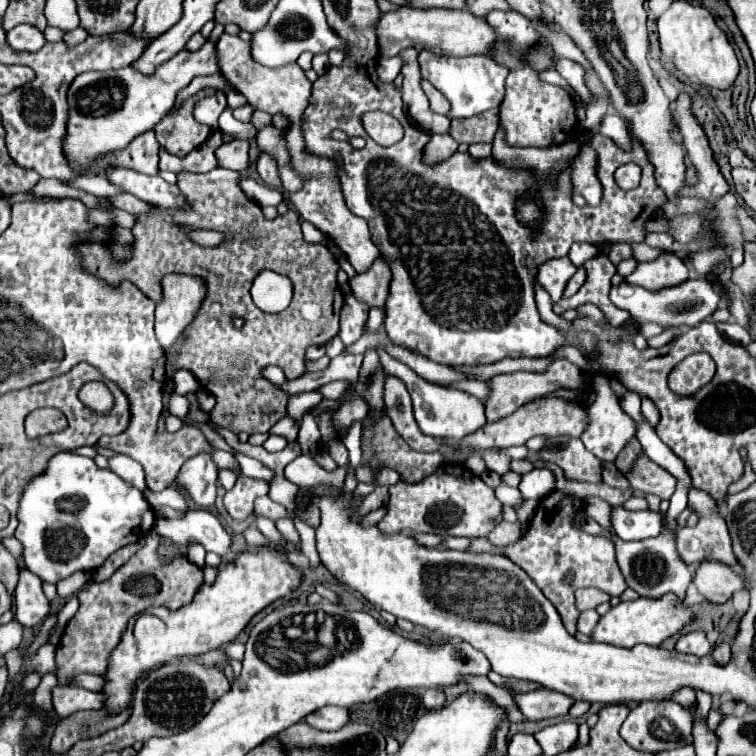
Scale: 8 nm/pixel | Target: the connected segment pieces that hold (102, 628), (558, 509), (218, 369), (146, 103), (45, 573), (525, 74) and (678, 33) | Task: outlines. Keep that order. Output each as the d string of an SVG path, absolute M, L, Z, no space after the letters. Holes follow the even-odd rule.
M149 531L145 535L147 541L147 555L149 561L129 563L127 567L121 567L115 571L115 575L103 583L87 583L79 591L81 607L77 615L67 623L65 633L57 645L57 683L67 687L69 681L79 673L93 673L93 675L105 675L109 665L111 651L119 645L127 621L133 615L143 613L149 607L167 607L171 611L181 609L183 605L191 603L193 595L199 591L203 583L203 571L189 563L185 557L175 557L171 563L163 563L157 557L157 543L159 535ZM135 571L149 571L153 575L135 575Z
M553 491L539 501L535 517L531 519L529 527L515 543L497 547L489 543L487 537L475 537L471 539L467 549L471 553L505 555L507 559L517 563L533 579L533 583L537 583L543 595L555 605L557 613L565 623L565 629L571 635L577 633L577 619L579 619L579 611L575 607L575 597L573 597L575 589L595 587L609 595L621 595L627 589L625 579L615 561L615 545L603 535L589 535L581 529L573 529L573 519L581 511L581 507L583 507L583 501L579 497L571 497L563 491ZM567 571L575 573L575 581L571 585L563 583L563 577ZM573 625L575 625L575 631L573 631Z
M221 167L206 174L180 172L177 173L177 187L181 189L185 199L189 199L189 211L177 213L153 207L149 215L137 215L135 217L137 223L133 227L133 235L137 241L135 259L129 259L121 267L121 277L133 281L155 303L159 303L163 297L161 277L167 273L193 275L205 281L207 287L205 299L197 309L195 319L185 329L183 343L175 353L173 363L167 361L167 377L171 375L171 371L179 369L191 371L203 385L203 389L207 389L217 399L215 407L209 411L213 423L233 433L241 431L245 431L247 435L267 433L281 417L285 417L285 403L288 401L288 396L275 384L265 381L261 377L261 369L267 365L277 365L285 371L287 379L301 377L305 373L305 363L303 363L305 349L309 345L325 345L339 333L339 313L343 307L343 293L337 285L339 263L325 245L311 245L303 239L299 217L293 211L278 215L275 221L267 221L261 213L261 207L241 191L241 175L238 172ZM183 225L191 229L219 231L225 235L225 243L221 243L221 247L201 247L189 239ZM263 269L287 275L293 283L293 301L279 315L267 315L261 309L257 309L251 301L249 289L257 273ZM231 315L245 319L243 329L235 329L231 325Z
M205 43L199 51L179 51L173 59L157 67L153 77L137 73L133 67L111 71L81 73L69 87L69 119L63 151L77 175L89 175L91 165L101 155L125 149L133 137L153 129L173 107L177 93L191 83L195 75L219 73L215 43Z
M61 451L51 457L45 473L37 475L25 487L17 517L19 525L15 529L15 537L23 543L25 563L47 583L57 583L59 579L65 579L77 571L93 571L101 567L111 553L139 541L143 523L147 523L147 531L155 523L155 513L139 489L123 481L111 469L99 469L93 459L79 457L69 451Z
M531 67L515 69L505 81L505 99L499 107L501 125L507 131L507 143L513 147L553 147L573 139L573 131L579 127L575 115L575 101L563 87L539 81L537 71Z
M673 1L669 9L659 17L659 43L663 55L671 57L675 67L695 83L729 89L739 73L739 61L727 35L717 27L713 15L705 7L689 5L687 1Z

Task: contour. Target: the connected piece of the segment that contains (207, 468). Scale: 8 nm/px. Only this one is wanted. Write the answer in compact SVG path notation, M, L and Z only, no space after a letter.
M197 455L189 459L177 473L175 479L187 493L187 497L201 509L209 509L217 495L217 467L209 455Z

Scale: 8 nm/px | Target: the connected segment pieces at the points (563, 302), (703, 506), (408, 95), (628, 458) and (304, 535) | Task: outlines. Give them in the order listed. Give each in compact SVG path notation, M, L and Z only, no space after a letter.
M597 255L597 257L589 259L589 263L585 263L583 269L587 271L587 281L583 283L583 287L573 297L559 299L553 305L553 311L563 313L563 311L575 309L579 305L595 303L605 313L605 317L609 319L611 325L623 325L629 319L629 313L625 313L623 309L617 309L609 299L611 277L617 273L615 265L607 259L607 255Z
M691 489L689 491L689 505L687 505L693 513L699 515L699 521L695 527L681 527L677 529L677 539L679 539L679 553L683 557L685 563L701 563L701 561L721 561L729 567L733 567L737 573L741 573L741 565L737 563L733 551L731 551L731 537L725 525L725 519L715 503L715 499L699 489Z
M405 49L401 51L401 57L405 61L401 73L403 73L403 103L407 107L409 117L423 127L429 133L447 133L450 120L445 115L437 115L429 109L429 103L425 99L425 93L421 91L421 75L419 75L419 63L417 63L417 51Z
M633 439L633 441L631 441L631 443L627 443L627 445L625 445L625 449L619 453L619 457L617 457L615 465L619 467L619 471L627 473L627 471L631 469L633 461L635 461L641 453L643 453L643 449L641 449L639 441L637 441L637 439Z
M295 519L295 527L297 527L299 535L301 535L301 551L303 551L303 555L309 559L311 569L315 569L315 567L321 563L321 561L319 561L319 555L317 555L317 551L315 551L315 529L311 529L309 525L305 525L305 523L299 521L299 519Z

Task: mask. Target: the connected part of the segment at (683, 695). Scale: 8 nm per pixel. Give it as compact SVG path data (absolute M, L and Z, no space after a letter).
M681 689L681 693L677 691L677 693L673 695L673 699L675 699L677 703L681 703L685 709L689 709L689 711L693 713L691 705L695 705L695 703L697 703L697 699L695 699L695 691L691 691L691 689Z

